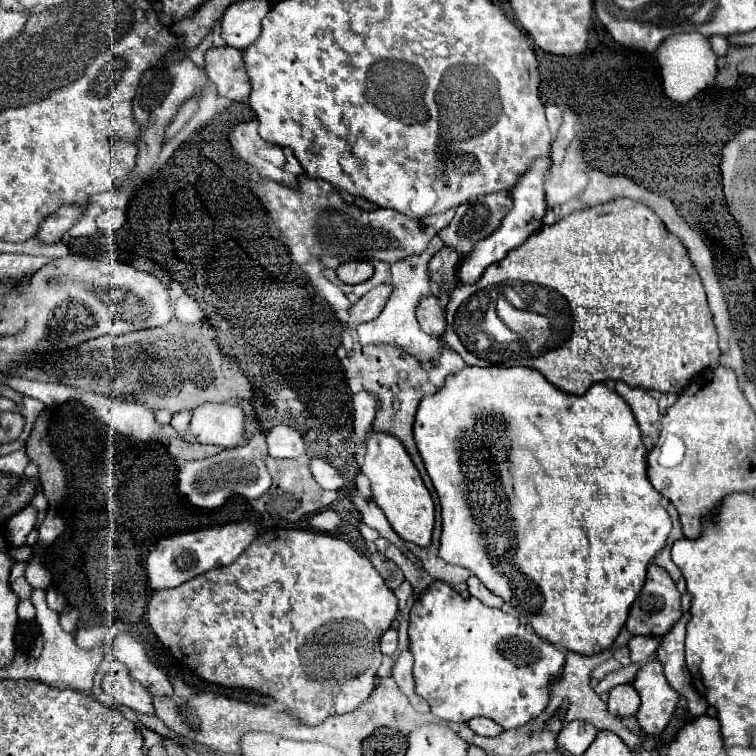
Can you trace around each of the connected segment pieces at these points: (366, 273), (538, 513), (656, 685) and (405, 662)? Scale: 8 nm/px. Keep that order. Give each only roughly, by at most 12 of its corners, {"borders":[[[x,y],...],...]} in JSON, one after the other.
{"borders":[[[348,261],[336,269],[340,281],[358,285],[372,277],[368,261]],[[466,367],[414,439],[440,557],[610,649],[672,521],[604,383]],[[660,661],[646,663],[632,685],[642,731],[660,735],[680,697]],[[404,649],[394,663],[391,676],[409,698],[414,709],[424,713],[426,701],[415,693],[414,658]]]}

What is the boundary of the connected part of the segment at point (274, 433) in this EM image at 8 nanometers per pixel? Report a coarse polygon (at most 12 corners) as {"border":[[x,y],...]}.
{"border":[[288,425],[268,433],[268,453],[274,459],[304,455],[304,439]]}

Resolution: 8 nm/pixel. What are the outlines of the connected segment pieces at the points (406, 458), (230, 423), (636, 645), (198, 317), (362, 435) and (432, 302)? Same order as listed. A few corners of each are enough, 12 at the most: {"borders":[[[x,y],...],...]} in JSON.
{"borders":[[[372,431],[364,475],[392,529],[430,545],[434,501],[400,439]],[[232,403],[194,409],[192,437],[224,449],[246,443]],[[632,637],[632,663],[646,661],[658,651],[662,637]],[[186,293],[174,303],[176,319],[200,323],[204,311]],[[366,391],[356,393],[354,435],[366,439],[378,403]],[[428,295],[416,315],[424,333],[440,339],[446,319],[438,297]]]}

